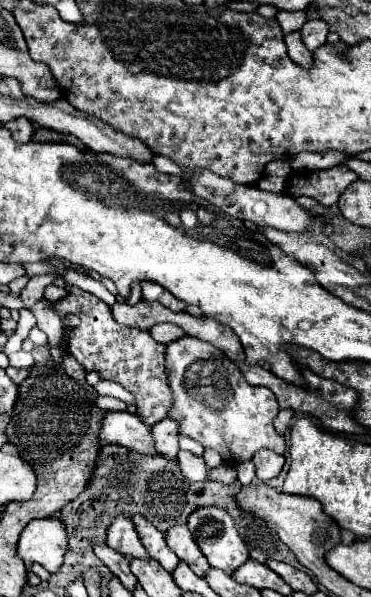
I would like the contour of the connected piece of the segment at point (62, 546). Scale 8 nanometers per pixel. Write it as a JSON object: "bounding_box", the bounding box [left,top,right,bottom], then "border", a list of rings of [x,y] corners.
{"bounding_box":[18,518,68,572],"border":[[[58,518],[32,520],[20,534],[18,556],[26,566],[34,562],[42,564],[48,572],[58,572],[64,554],[68,550],[68,538],[64,524]]]}

